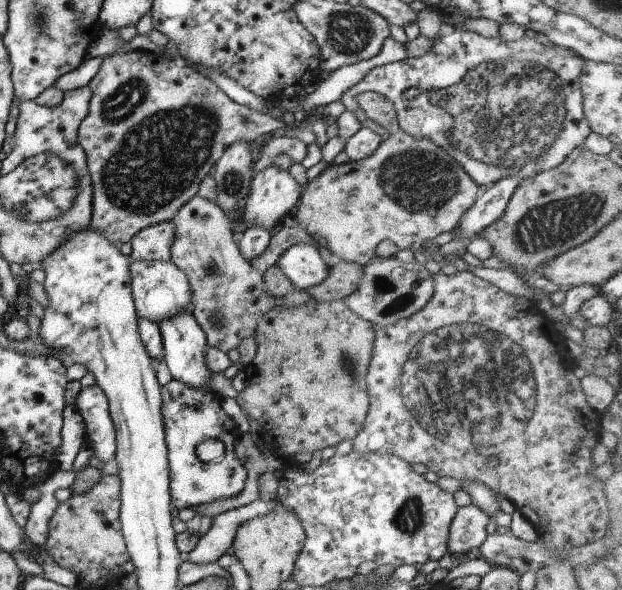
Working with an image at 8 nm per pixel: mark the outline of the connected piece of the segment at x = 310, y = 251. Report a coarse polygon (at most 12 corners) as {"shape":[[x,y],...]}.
{"shape":[[308,242],[290,246],[276,265],[298,290],[330,269]]}

